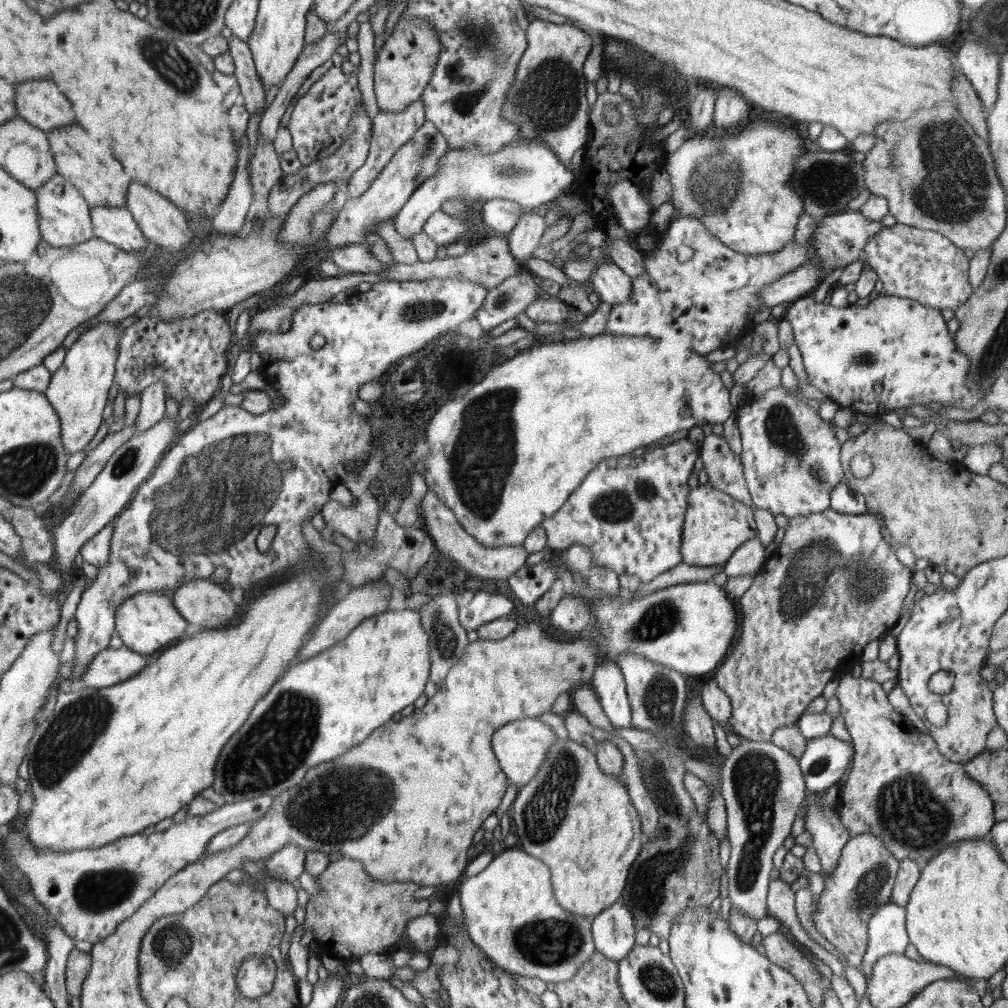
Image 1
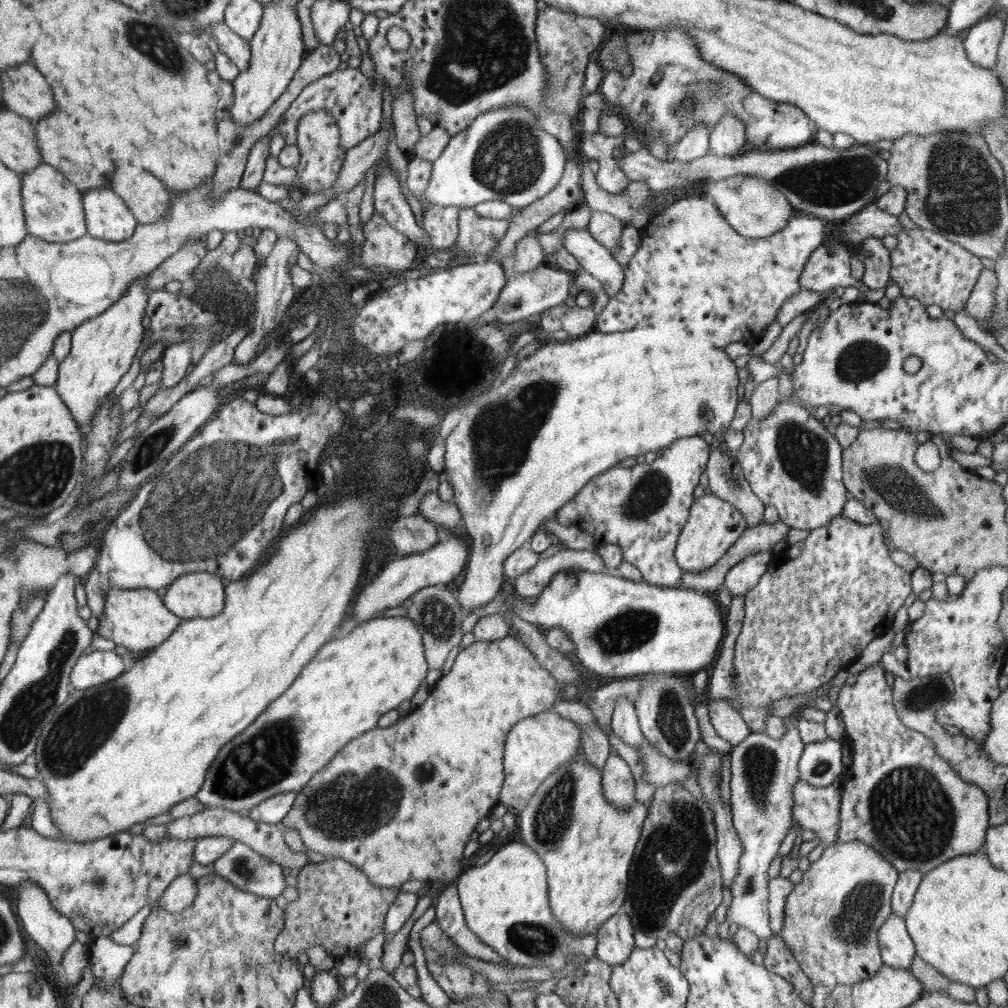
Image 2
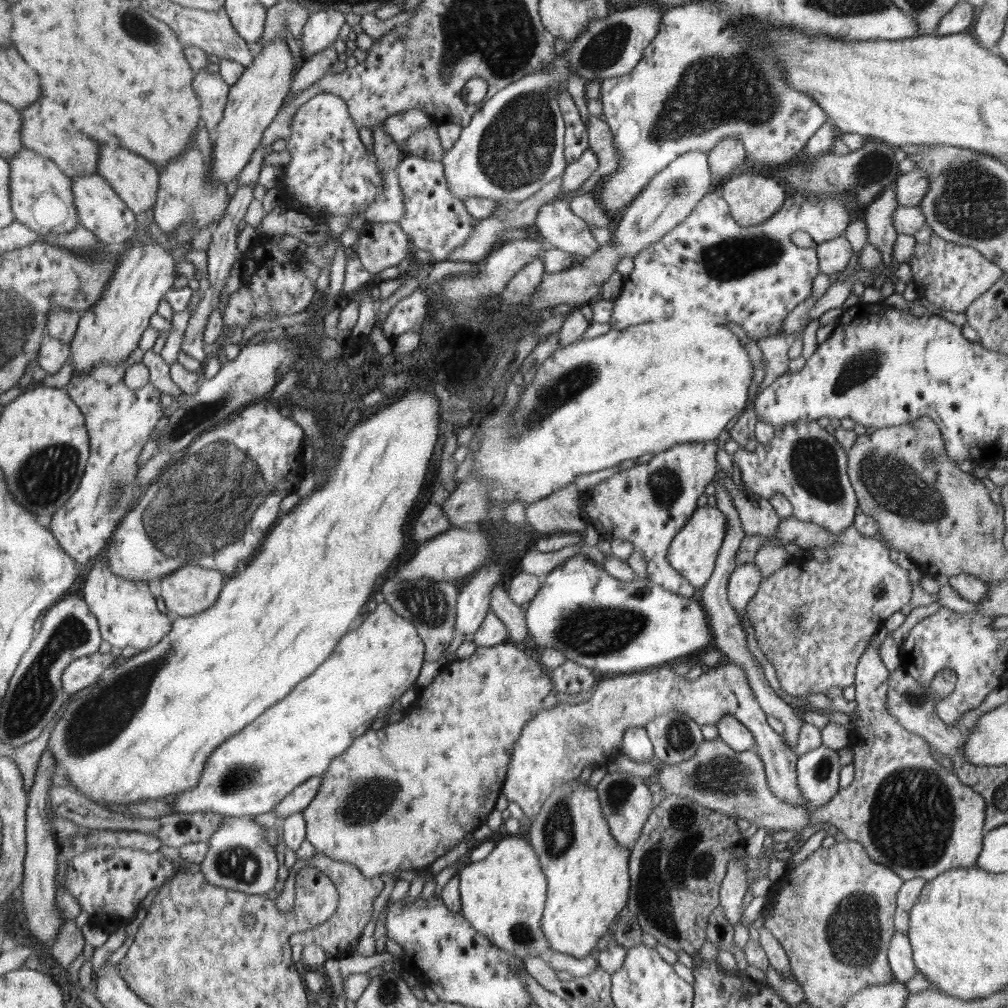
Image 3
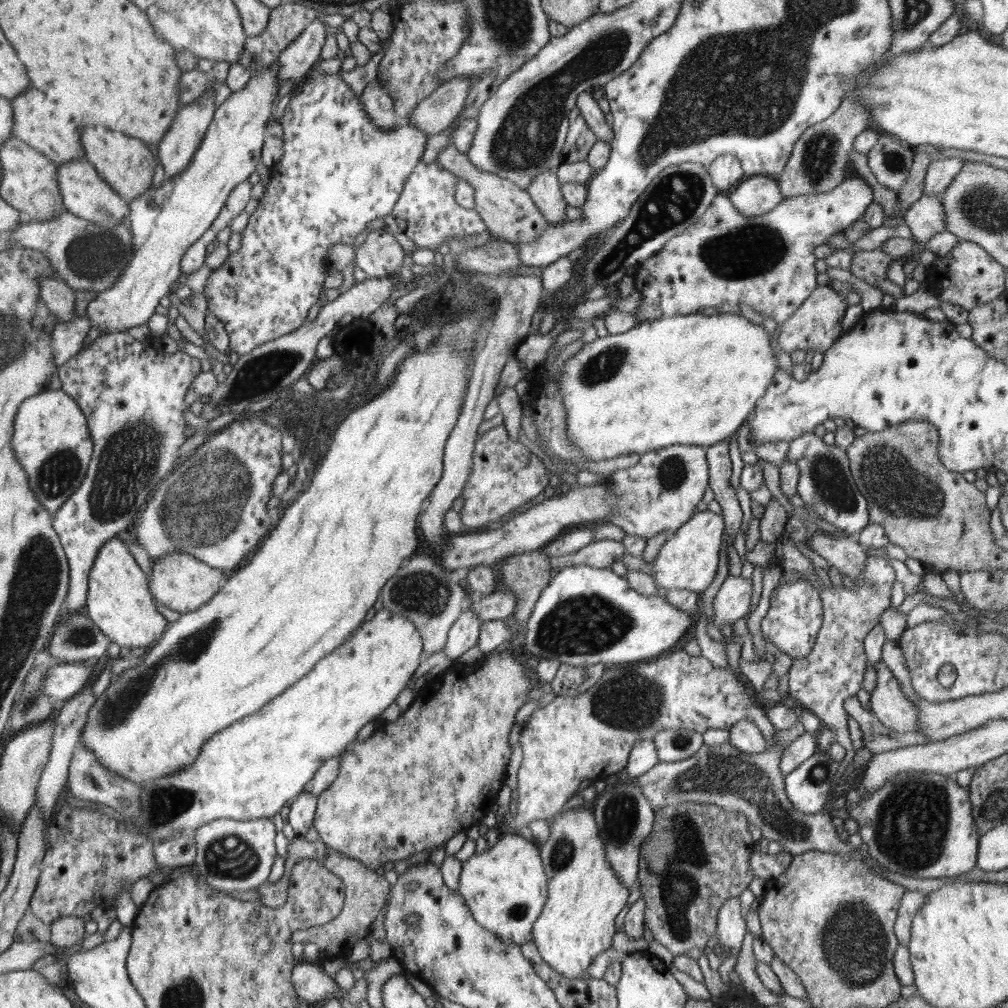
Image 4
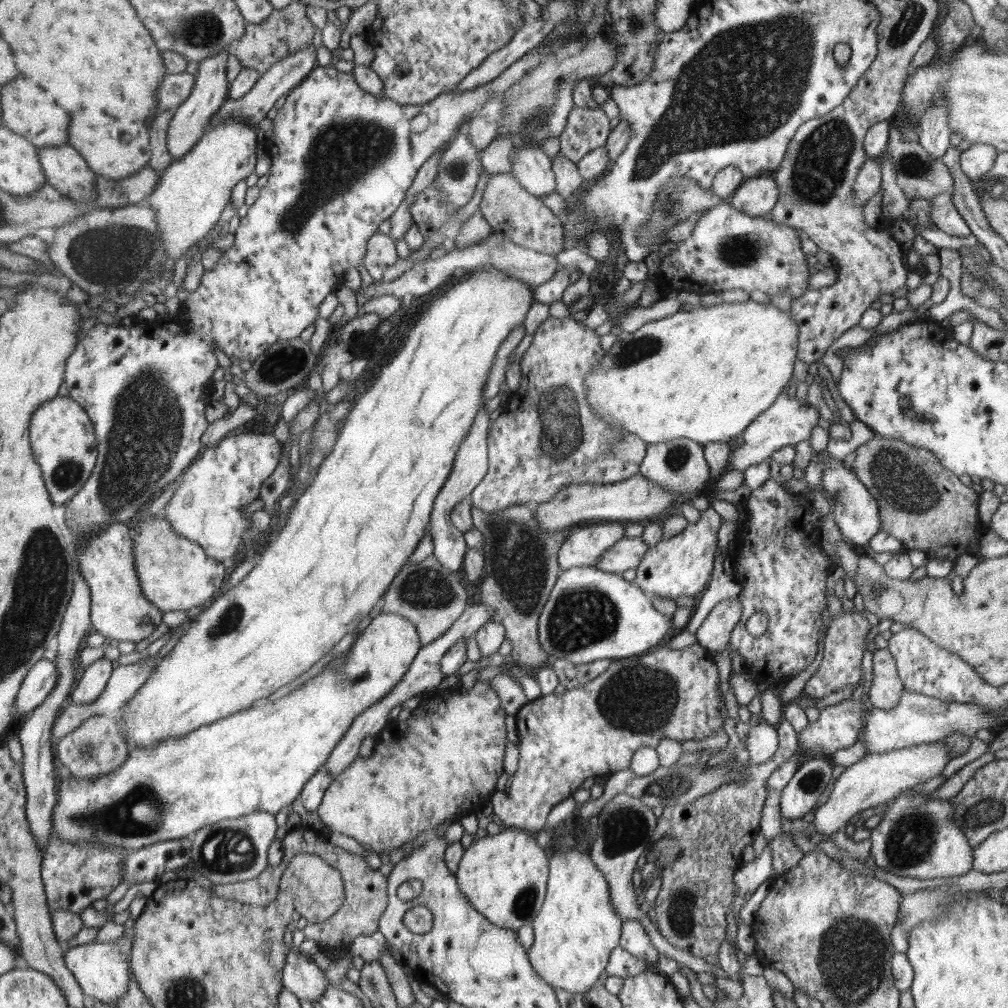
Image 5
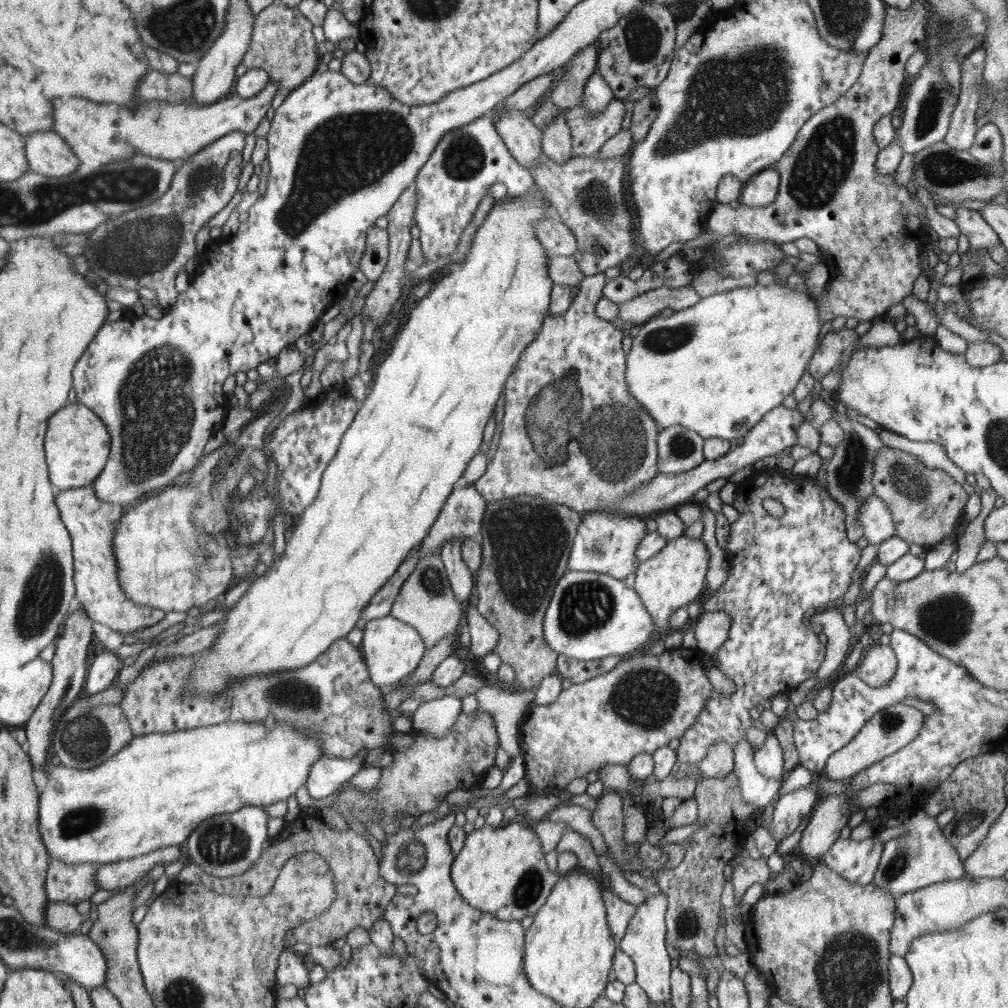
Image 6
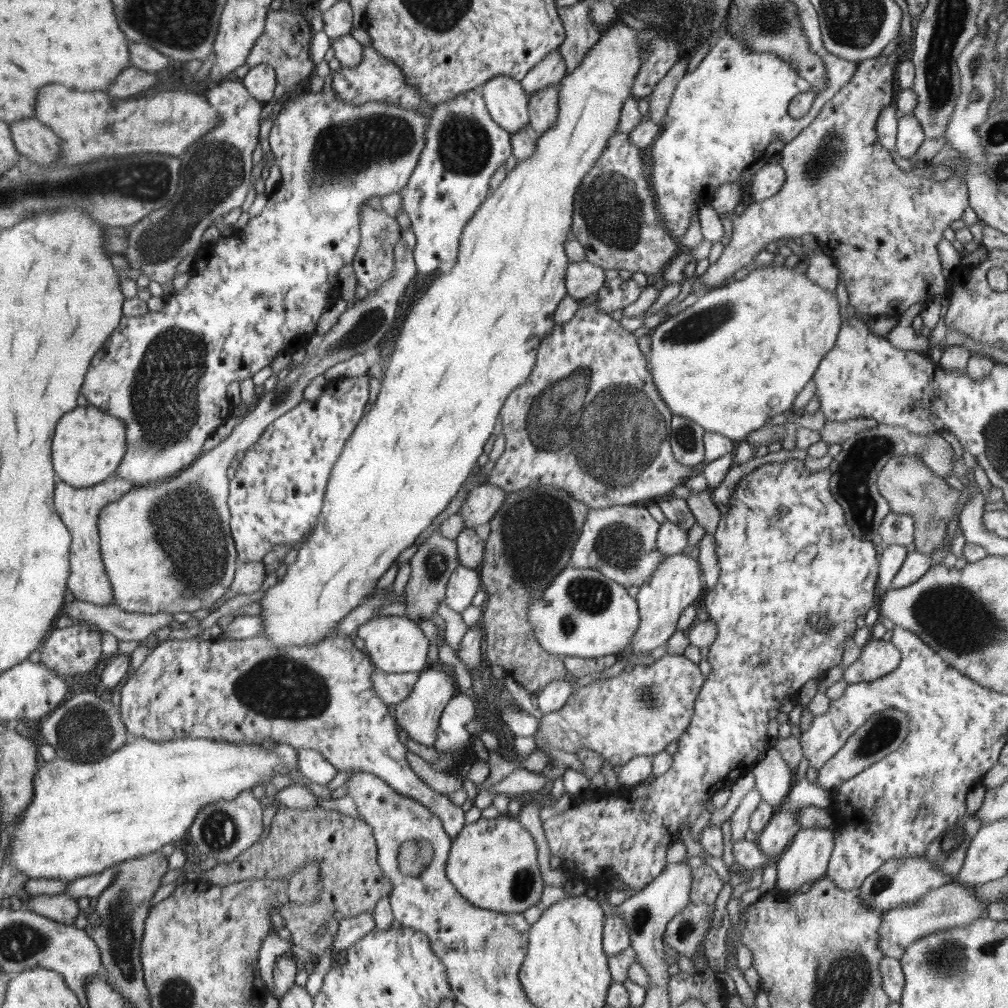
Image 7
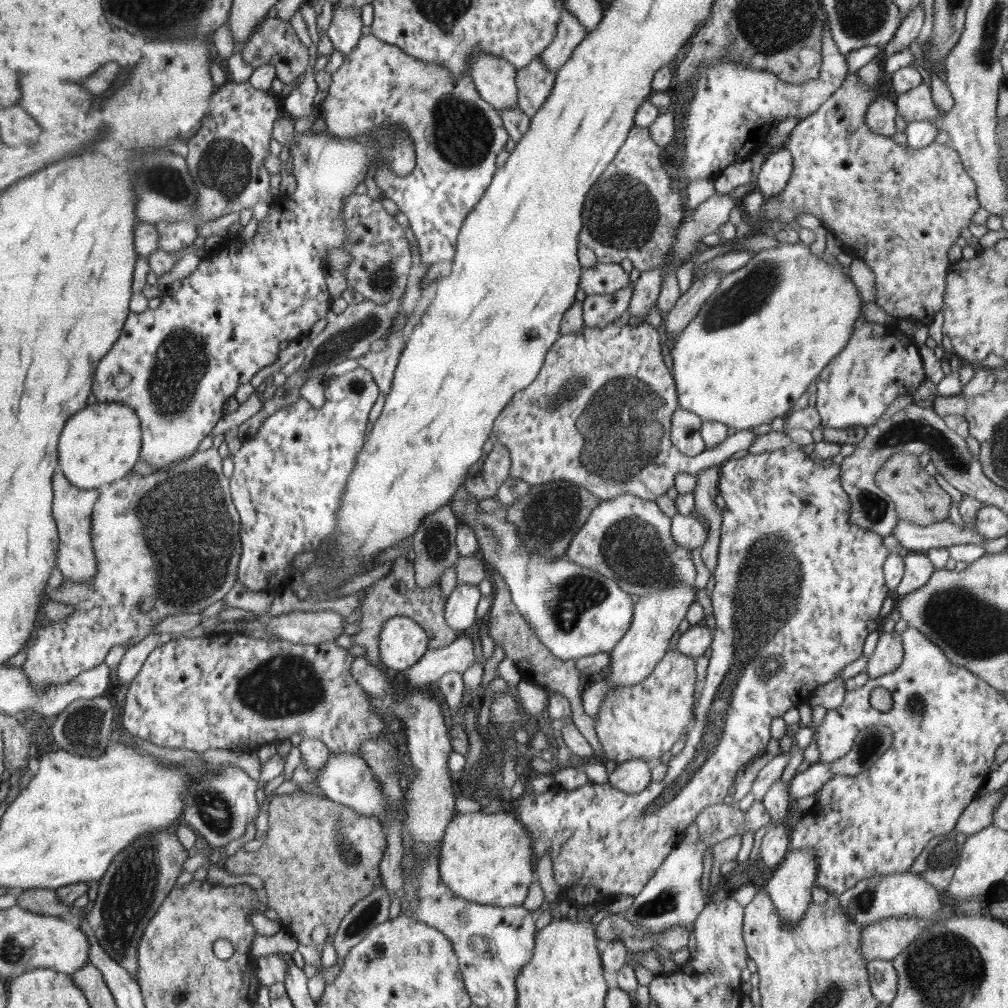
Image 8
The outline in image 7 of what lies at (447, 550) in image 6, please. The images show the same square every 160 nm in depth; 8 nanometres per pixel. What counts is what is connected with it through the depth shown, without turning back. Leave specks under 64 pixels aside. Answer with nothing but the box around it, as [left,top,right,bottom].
[445,565,481,613]

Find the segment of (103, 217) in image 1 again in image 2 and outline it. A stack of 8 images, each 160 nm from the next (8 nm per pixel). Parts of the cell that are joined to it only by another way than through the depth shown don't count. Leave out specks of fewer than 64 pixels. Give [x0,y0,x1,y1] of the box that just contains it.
[83,187,138,242]

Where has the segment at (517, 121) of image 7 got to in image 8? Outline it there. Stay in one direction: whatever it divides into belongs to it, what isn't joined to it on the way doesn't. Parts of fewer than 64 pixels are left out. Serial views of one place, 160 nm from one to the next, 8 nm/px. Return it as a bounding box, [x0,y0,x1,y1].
[467,51,518,113]

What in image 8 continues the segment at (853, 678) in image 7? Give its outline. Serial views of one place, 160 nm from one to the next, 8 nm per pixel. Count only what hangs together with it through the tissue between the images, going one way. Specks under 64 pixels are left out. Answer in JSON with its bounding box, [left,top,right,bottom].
[867,630,903,679]

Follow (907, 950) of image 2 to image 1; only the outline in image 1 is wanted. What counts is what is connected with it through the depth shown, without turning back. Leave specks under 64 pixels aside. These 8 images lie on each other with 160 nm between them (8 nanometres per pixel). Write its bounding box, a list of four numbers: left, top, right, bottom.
[859,901,909,984]

